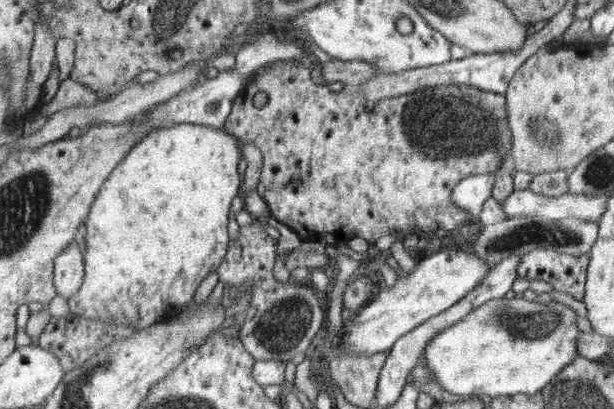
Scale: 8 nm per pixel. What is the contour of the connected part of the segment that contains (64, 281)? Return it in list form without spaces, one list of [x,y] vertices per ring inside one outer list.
[[[78,241],[70,244],[55,261],[55,285],[57,292],[67,300],[76,296],[85,278],[84,251]]]

